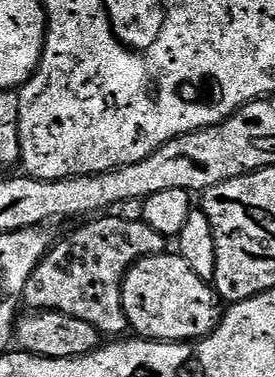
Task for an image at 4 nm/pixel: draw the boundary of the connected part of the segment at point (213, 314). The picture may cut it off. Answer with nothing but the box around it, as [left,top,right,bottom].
[123,251,221,343]

